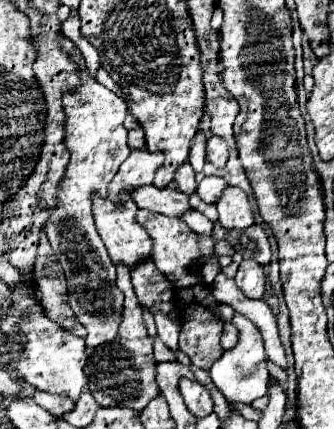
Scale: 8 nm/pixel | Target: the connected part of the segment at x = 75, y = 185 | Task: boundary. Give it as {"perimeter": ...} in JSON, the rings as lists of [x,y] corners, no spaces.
{"perimeter":[[[61,35],[59,43],[71,55],[71,61],[79,63],[83,79],[79,89],[63,95],[67,115],[65,145],[71,151],[71,161],[65,171],[65,181],[59,189],[59,203],[53,209],[49,225],[45,225],[45,235],[59,257],[61,269],[65,271],[69,285],[69,305],[75,311],[77,321],[89,333],[85,343],[87,347],[99,347],[103,343],[111,343],[117,337],[123,313],[123,293],[115,285],[115,265],[109,261],[109,253],[95,229],[91,197],[95,193],[103,199],[107,197],[111,179],[131,153],[131,149],[127,147],[127,129],[123,127],[127,103],[89,77],[81,51],[69,39]]]}

